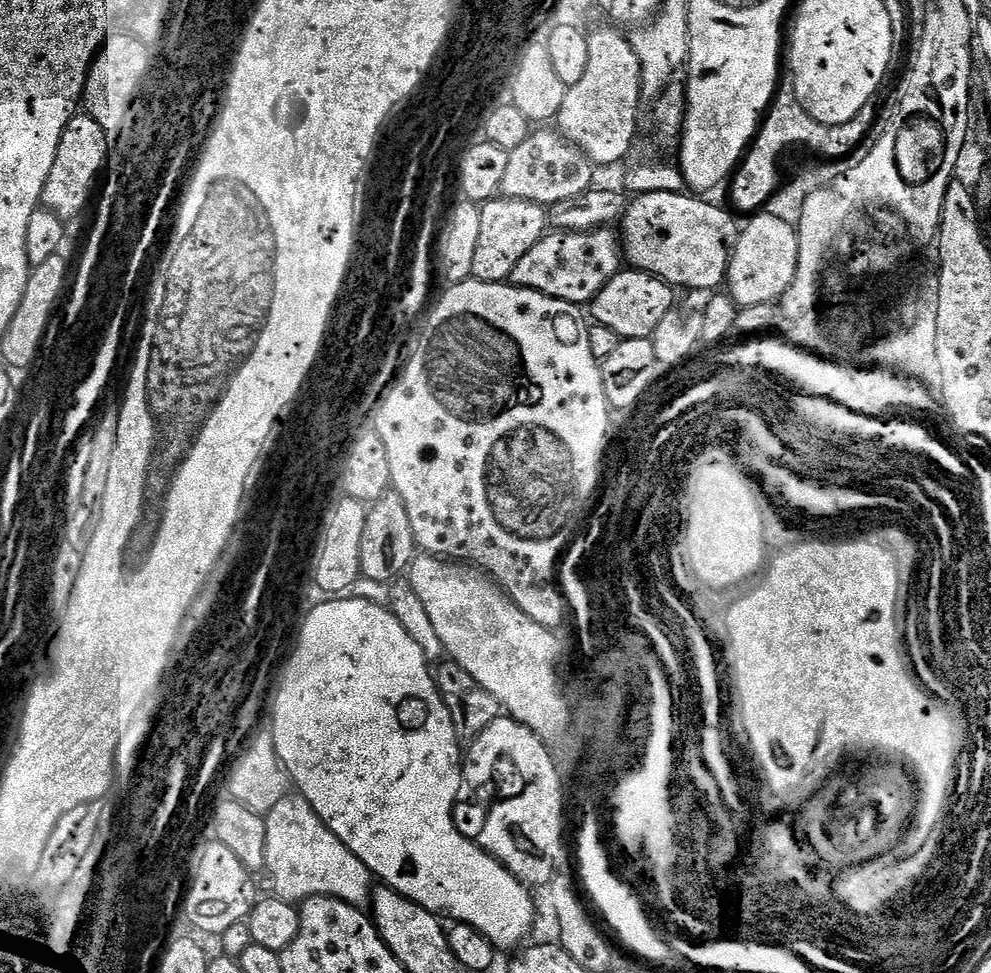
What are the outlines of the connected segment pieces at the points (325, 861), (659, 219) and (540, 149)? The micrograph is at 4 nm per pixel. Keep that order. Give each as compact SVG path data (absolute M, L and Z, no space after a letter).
M289 794L282 798L282 802L278 802L278 806L274 806L271 810L266 813L266 819L264 822L266 826L266 862L264 863L264 868L268 876L272 879L272 888L277 897L281 900L286 900L289 902L303 902L309 900L311 896L333 896L339 900L345 900L347 904L354 904L357 906L364 906L369 903L372 899L372 894L374 891L374 877L368 868L363 864L363 862L354 855L354 853L347 848L347 846L342 843L339 838L332 833L332 831L325 826L322 822L322 818L318 818L318 814L314 810L314 806L310 806L310 802L304 796L299 794Z
M684 192L637 195L618 224L627 263L629 260L633 269L657 276L677 289L697 288L700 292L707 288L719 289L727 281L728 262L741 229L741 225L736 224L737 217L725 208L711 204L708 198Z
M529 131L527 138L509 151L510 162L506 166L506 174L500 187L507 199L551 206L567 200L578 200L593 187L594 165L588 155L565 136L561 136L559 131L551 131Z

